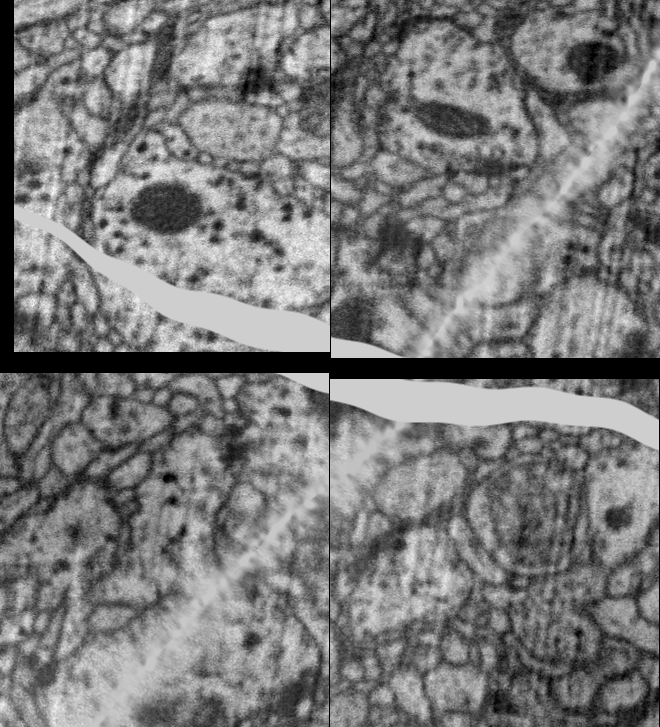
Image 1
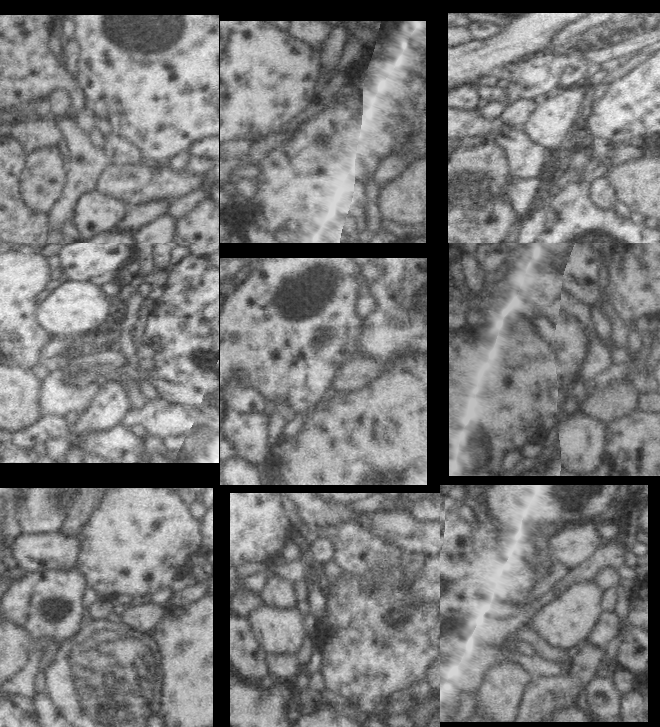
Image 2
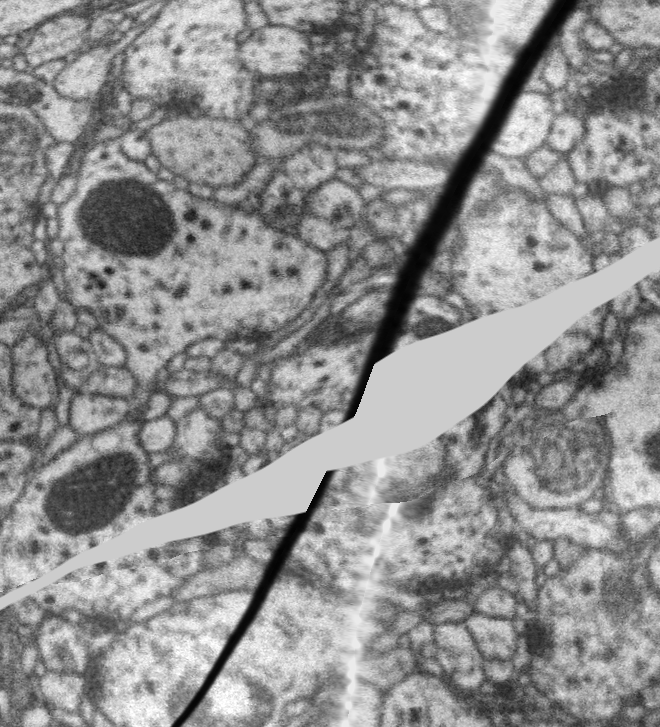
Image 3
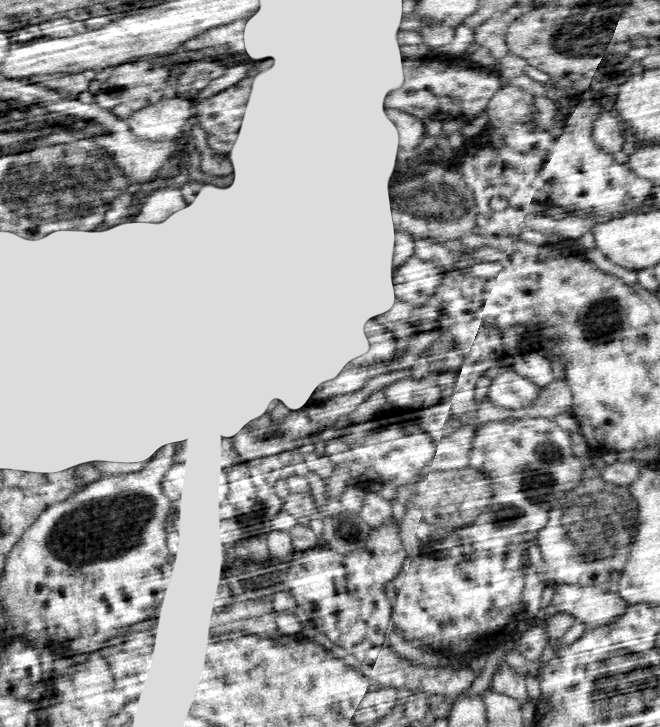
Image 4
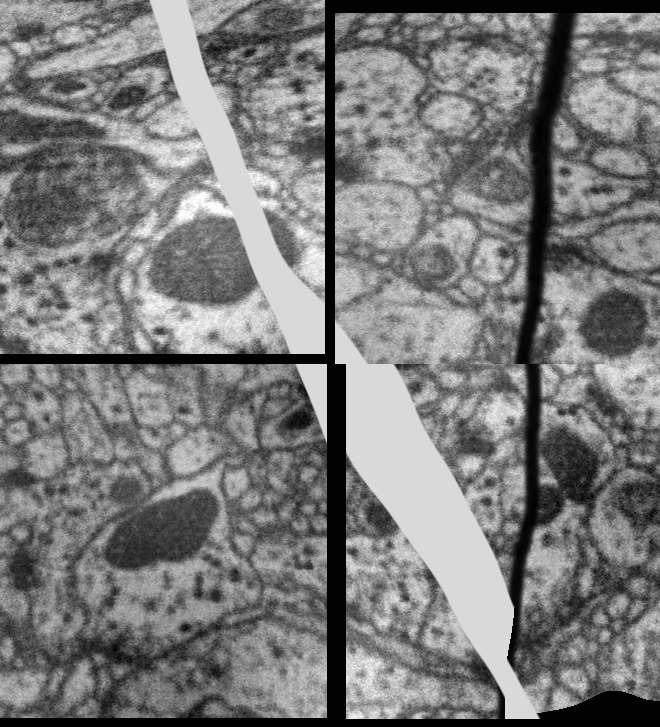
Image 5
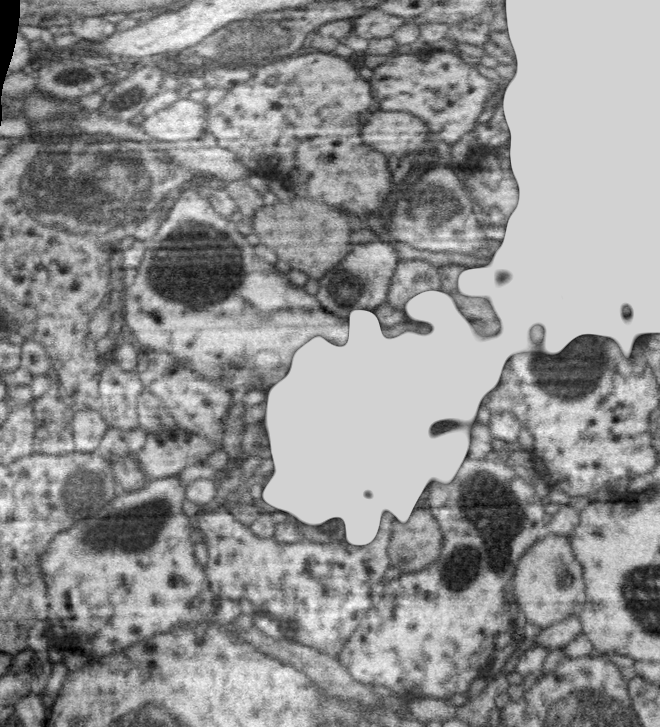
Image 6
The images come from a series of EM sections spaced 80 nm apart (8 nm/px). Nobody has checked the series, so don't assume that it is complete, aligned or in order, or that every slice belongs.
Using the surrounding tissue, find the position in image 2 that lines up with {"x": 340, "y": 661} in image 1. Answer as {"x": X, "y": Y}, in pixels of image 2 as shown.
{"x": 601, "y": 338}

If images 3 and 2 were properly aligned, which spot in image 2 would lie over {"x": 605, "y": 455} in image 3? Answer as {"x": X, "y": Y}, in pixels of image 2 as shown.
{"x": 155, "y": 694}

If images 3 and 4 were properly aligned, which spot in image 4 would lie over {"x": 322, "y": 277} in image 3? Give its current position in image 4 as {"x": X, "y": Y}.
{"x": 381, "y": 346}

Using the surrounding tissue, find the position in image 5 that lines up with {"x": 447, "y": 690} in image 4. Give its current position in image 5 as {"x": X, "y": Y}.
{"x": 489, "y": 700}

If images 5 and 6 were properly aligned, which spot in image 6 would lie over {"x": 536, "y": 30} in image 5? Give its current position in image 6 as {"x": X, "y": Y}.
{"x": 488, "y": 47}

